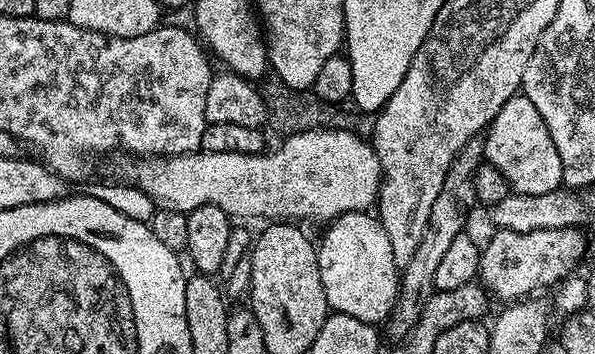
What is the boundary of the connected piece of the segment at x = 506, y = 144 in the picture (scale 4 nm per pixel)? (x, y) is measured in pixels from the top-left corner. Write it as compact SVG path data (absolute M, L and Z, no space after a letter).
M522 95L511 97L491 120L483 141L483 155L486 164L495 167L516 194L545 195L563 185L561 155L553 143L553 135L549 135L541 111Z

